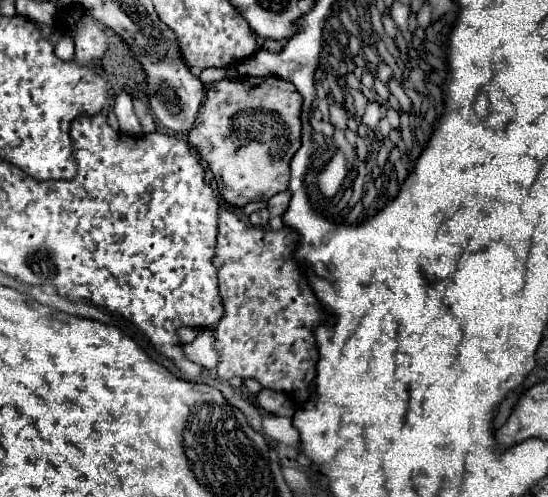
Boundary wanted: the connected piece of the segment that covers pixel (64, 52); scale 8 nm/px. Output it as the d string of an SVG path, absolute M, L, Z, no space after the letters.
M63 37L63 43L57 43L55 47L55 55L61 59L73 59L75 55L75 47L73 47L73 37Z

